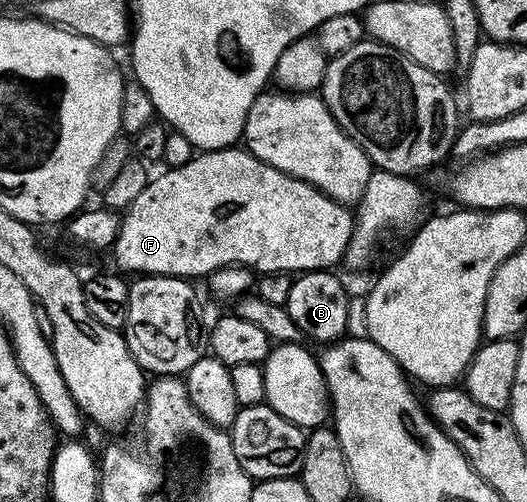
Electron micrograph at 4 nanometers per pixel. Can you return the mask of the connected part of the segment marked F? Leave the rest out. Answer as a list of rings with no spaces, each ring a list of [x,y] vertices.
[[[229,148],[227,150],[206,150],[197,153],[188,163],[181,167],[168,168],[164,170],[165,174],[153,177],[142,188],[138,200],[128,207],[120,223],[120,231],[116,237],[114,253],[116,253],[116,262],[121,266],[119,269],[133,270],[133,275],[147,276],[149,274],[170,274],[174,278],[186,278],[189,280],[203,279],[216,270],[221,270],[227,266],[247,266],[249,270],[257,275],[265,274],[292,274],[293,272],[307,272],[310,270],[327,270],[335,267],[344,257],[347,245],[350,244],[350,238],[353,227],[353,211],[349,207],[343,206],[340,202],[335,202],[328,198],[316,186],[311,186],[309,182],[298,180],[270,164],[255,158],[253,154],[248,153],[244,148]]]

